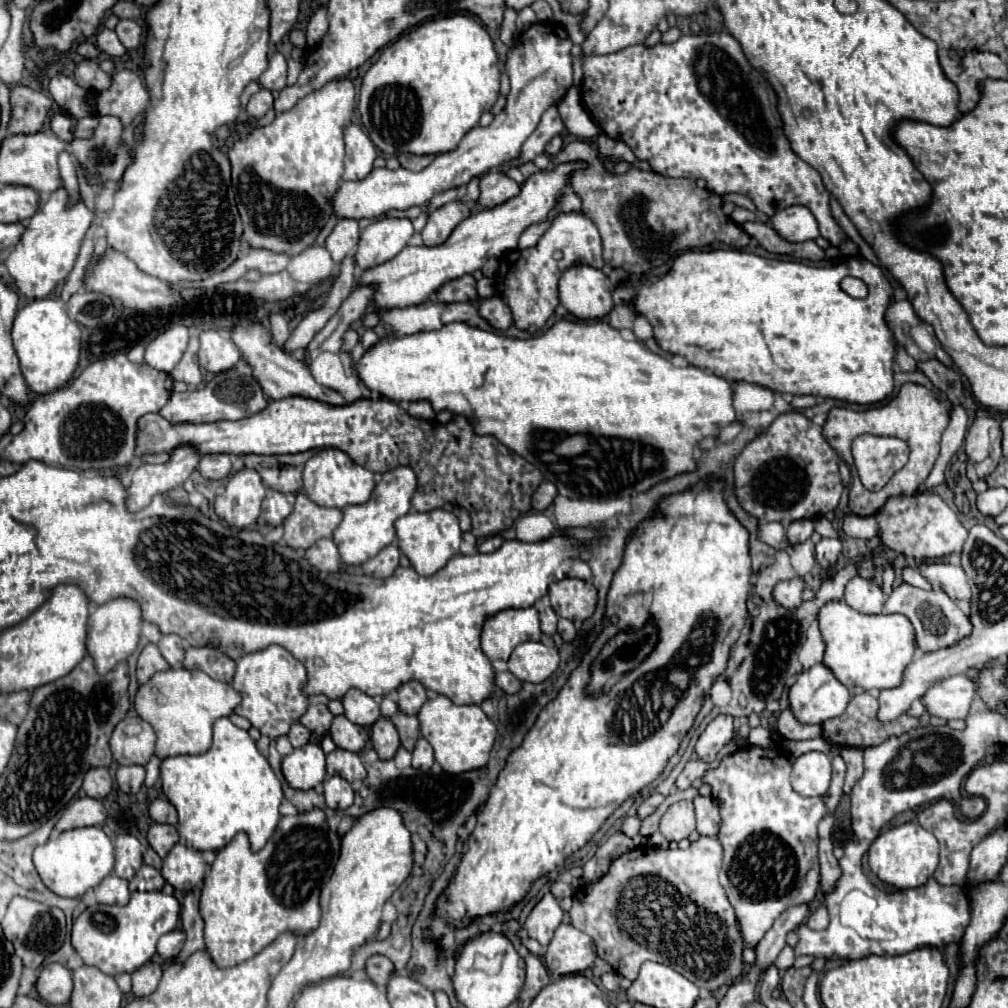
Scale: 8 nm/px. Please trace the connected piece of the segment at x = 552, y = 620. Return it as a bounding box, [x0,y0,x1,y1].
[540,606,558,636]

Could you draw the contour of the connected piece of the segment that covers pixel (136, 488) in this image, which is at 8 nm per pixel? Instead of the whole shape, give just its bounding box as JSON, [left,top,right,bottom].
[128,446,200,512]

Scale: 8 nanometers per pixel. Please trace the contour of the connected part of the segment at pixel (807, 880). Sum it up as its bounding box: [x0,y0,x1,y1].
[702,746,826,948]

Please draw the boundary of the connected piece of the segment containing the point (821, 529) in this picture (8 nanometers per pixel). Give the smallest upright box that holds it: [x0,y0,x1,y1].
[814,517,838,538]

